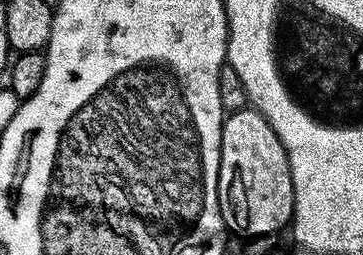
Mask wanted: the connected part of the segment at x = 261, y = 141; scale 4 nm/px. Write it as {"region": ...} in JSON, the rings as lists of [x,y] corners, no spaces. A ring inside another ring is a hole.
{"region":[[[247,107],[229,114],[222,123],[222,142],[220,143],[220,175],[218,176],[218,198],[220,211],[231,234],[243,233],[243,238],[251,239],[268,235],[281,234],[282,228],[294,220],[294,188],[290,164],[284,143],[268,123],[268,119],[254,107]]]}

